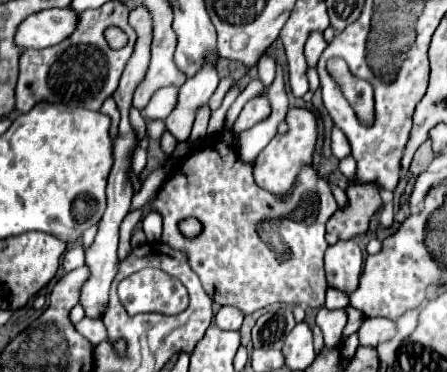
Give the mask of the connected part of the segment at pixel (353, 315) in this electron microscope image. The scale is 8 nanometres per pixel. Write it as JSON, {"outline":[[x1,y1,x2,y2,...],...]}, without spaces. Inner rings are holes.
{"outline":[[345,307,345,311,347,311,348,320,343,330,343,336,347,338,358,331,365,317,363,317,363,313,359,313,359,311,353,307]]}

